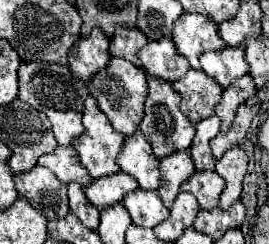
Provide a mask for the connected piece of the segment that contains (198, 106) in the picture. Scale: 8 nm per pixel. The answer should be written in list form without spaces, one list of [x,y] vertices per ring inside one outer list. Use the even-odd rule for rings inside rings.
[[[189,68],[185,76],[175,80],[173,88],[181,94],[181,112],[195,124],[213,116],[213,108],[219,102],[221,88],[217,80],[211,80],[203,70]]]

